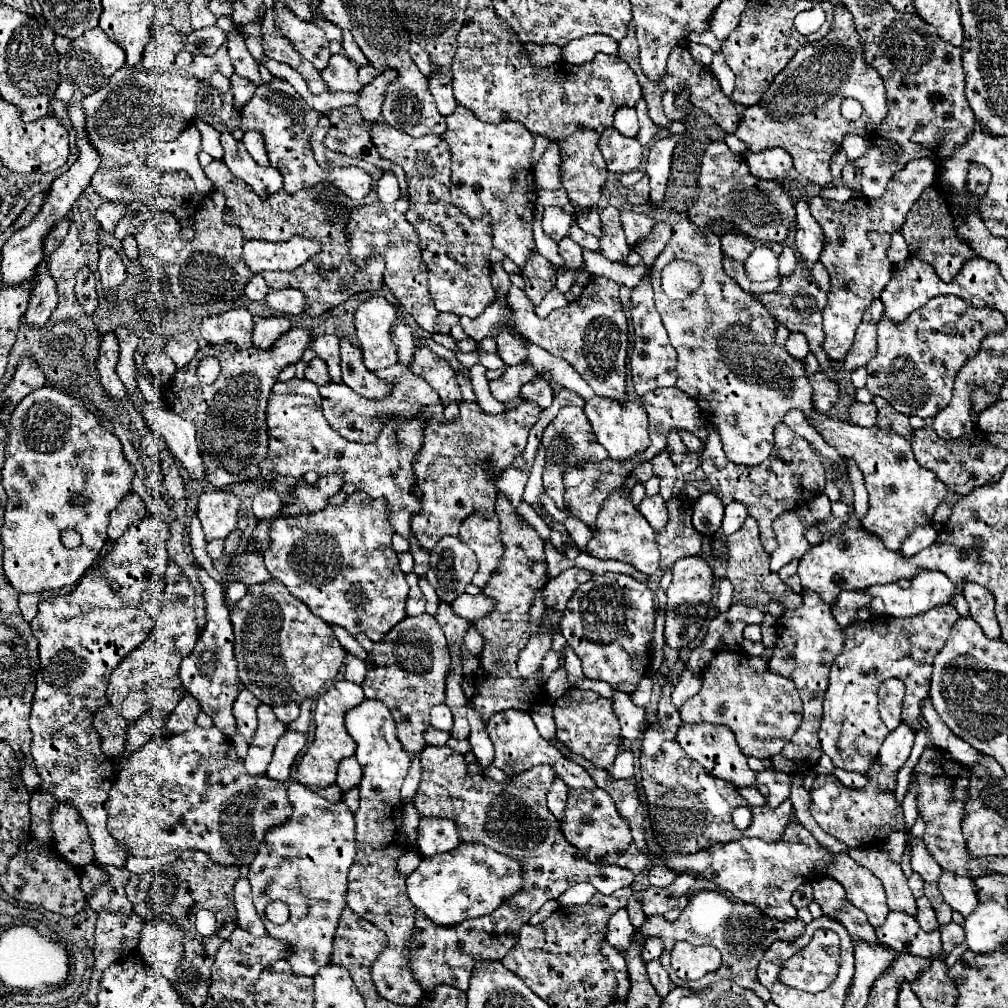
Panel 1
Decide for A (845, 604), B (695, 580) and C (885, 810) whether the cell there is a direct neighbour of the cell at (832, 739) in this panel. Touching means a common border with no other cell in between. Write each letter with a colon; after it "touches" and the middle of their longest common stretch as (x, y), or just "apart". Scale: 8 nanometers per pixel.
A: touches (849, 624)
B: apart
C: touches (870, 767)

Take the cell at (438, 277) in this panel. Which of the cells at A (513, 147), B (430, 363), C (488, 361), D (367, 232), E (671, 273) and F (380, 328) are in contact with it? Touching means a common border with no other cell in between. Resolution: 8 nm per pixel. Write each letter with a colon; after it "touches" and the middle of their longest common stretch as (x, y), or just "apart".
A: touches (455, 205)
B: apart
C: apart
D: touches (424, 263)
E: apart
F: apart

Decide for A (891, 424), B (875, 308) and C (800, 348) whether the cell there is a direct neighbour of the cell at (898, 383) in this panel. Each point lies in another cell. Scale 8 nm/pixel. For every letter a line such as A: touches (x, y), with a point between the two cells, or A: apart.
A: touches (892, 405)
B: touches (876, 341)
C: apart

